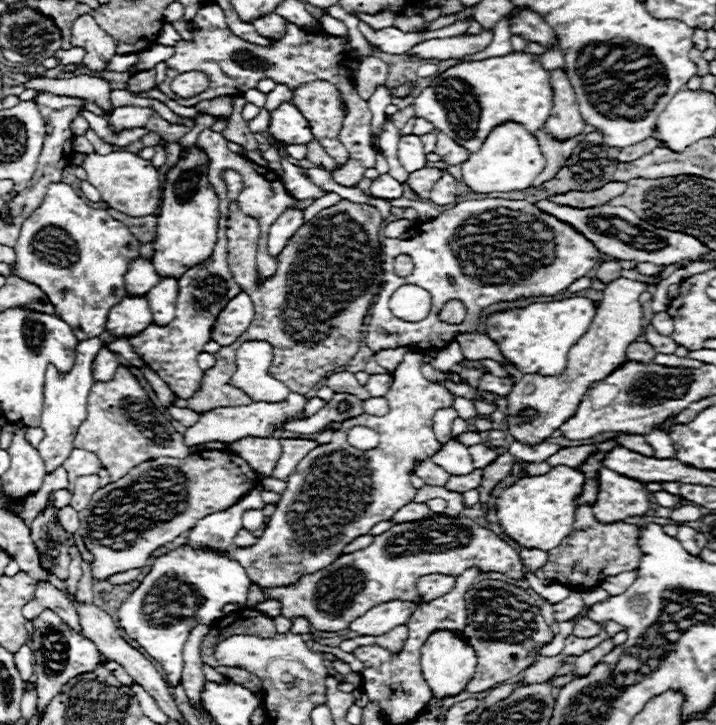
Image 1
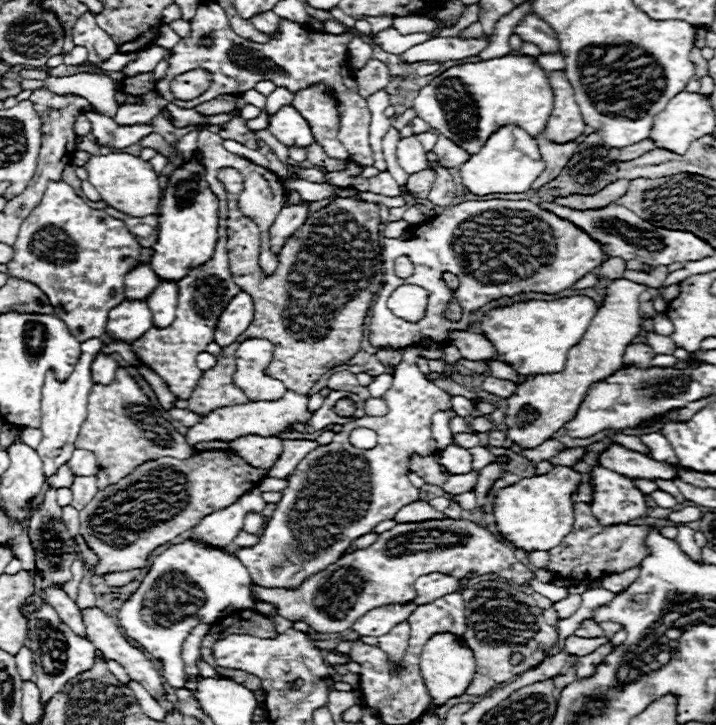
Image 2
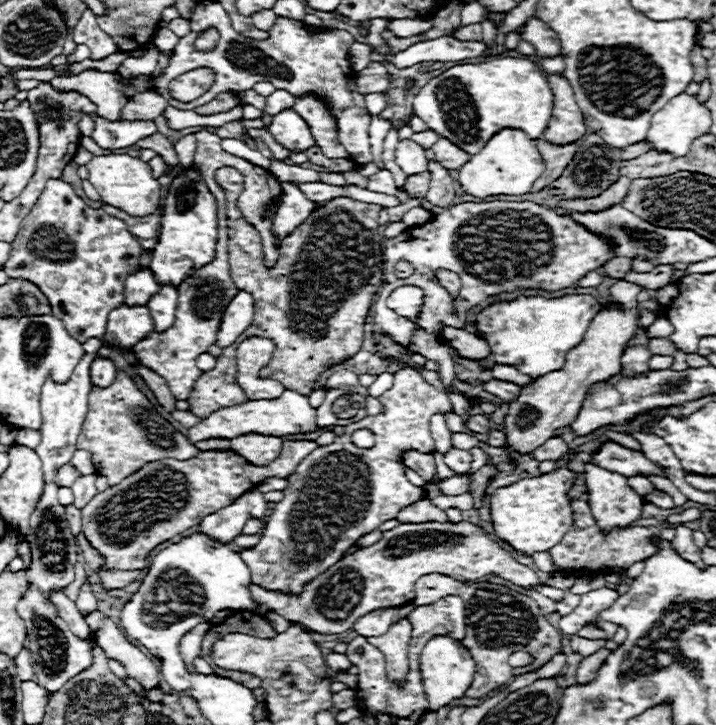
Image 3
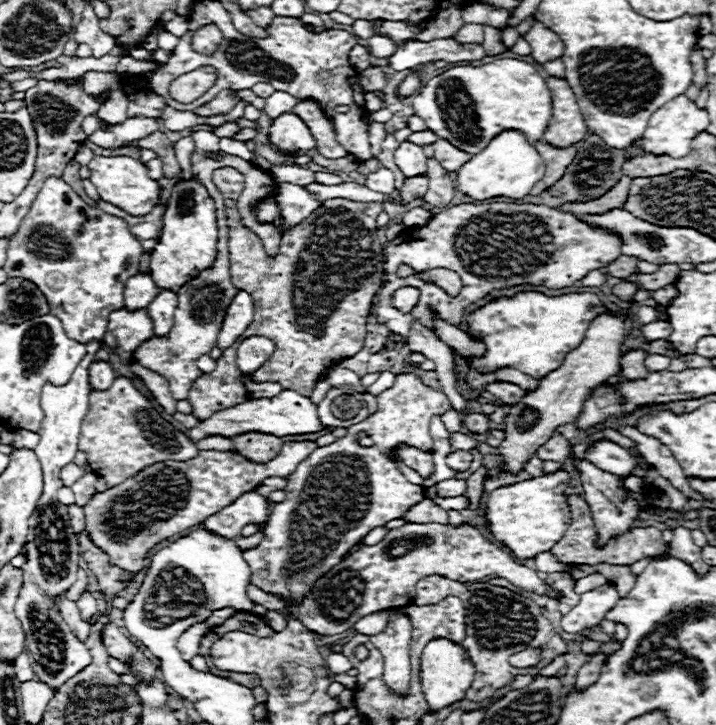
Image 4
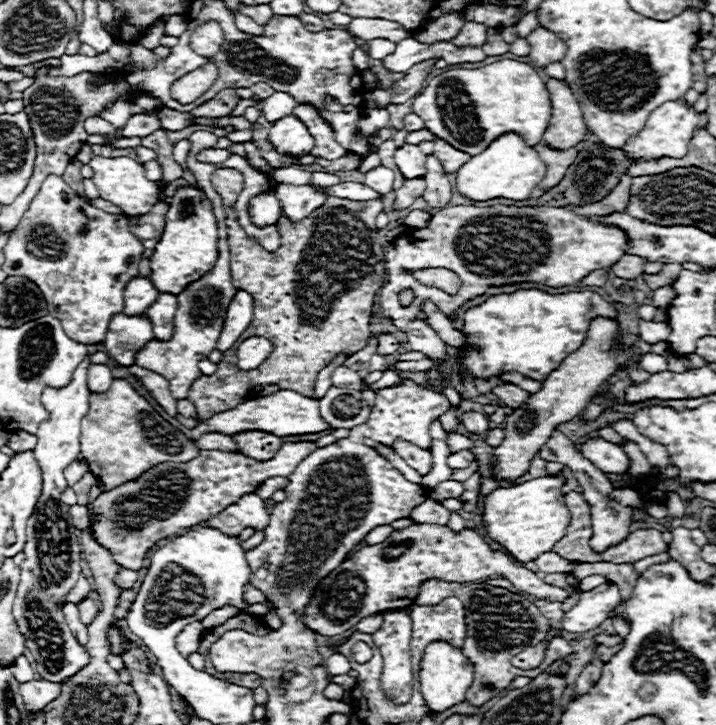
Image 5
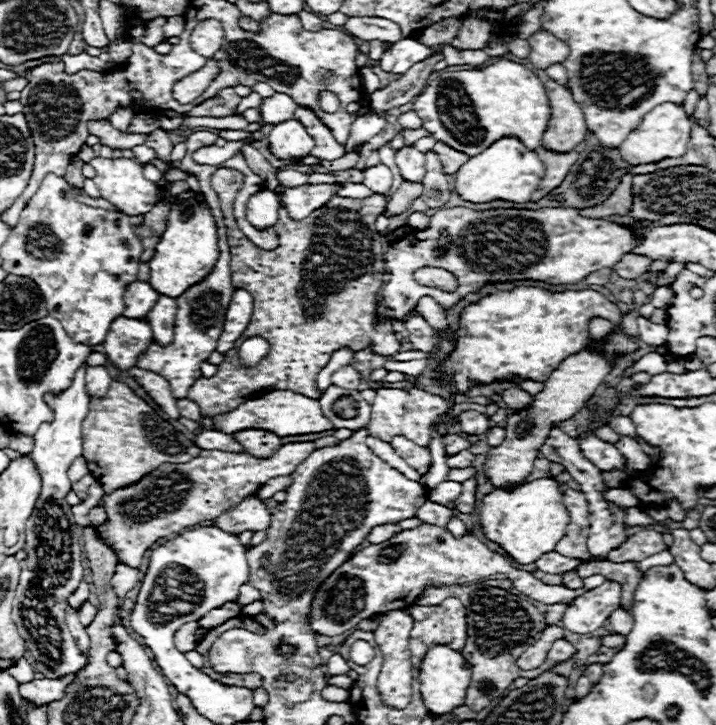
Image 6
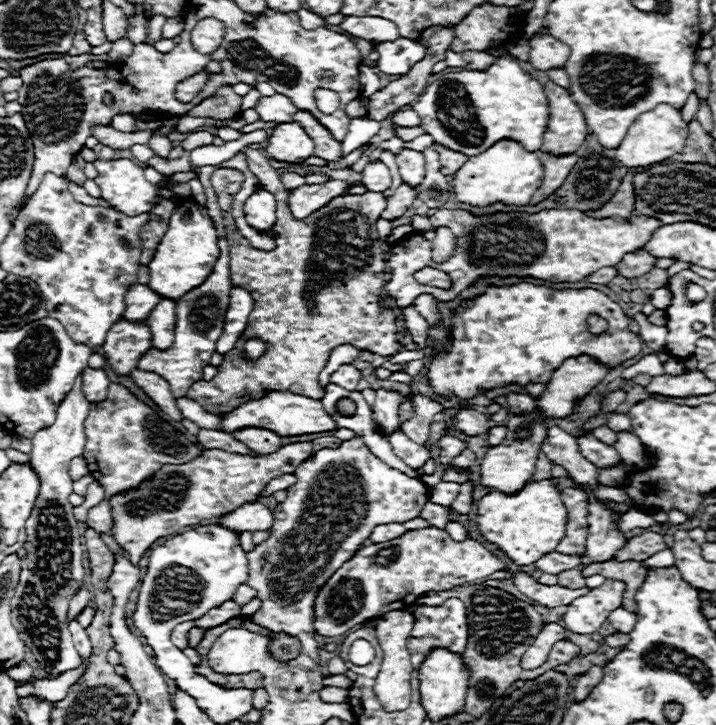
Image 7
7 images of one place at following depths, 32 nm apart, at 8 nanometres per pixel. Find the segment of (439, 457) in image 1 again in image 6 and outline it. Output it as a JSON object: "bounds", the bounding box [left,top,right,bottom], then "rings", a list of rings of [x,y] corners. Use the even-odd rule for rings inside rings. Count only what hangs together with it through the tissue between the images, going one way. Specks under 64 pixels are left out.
{"bounds":[448,450,476,468],"rings":[[[462,450],[460,454],[448,458],[448,466],[450,466],[450,468],[468,468],[468,466],[474,464],[474,458],[476,458],[476,456],[474,456],[470,450]]]}

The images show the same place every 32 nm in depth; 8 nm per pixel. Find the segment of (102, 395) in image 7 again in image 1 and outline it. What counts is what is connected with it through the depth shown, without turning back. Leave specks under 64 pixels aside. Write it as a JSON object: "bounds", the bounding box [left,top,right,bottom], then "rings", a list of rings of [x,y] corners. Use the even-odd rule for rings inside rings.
{"bounds":[92,348,120,382],"rings":[[[102,348],[102,350],[98,352],[98,356],[94,358],[94,364],[92,364],[94,380],[96,380],[96,382],[108,382],[108,380],[112,380],[118,366],[120,366],[120,364],[118,364],[114,352],[108,352],[106,348]]]}

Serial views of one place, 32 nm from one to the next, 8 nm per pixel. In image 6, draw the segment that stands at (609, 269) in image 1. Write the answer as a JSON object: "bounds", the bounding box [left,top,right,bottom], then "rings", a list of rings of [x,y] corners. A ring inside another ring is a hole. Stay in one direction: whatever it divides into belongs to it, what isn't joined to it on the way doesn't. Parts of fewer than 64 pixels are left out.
{"bounds":[614,254,652,280],"rings":[[[626,254],[616,266],[614,266],[614,272],[626,280],[634,280],[642,274],[648,272],[648,266],[652,264],[652,260],[648,256],[640,256],[640,254]]]}

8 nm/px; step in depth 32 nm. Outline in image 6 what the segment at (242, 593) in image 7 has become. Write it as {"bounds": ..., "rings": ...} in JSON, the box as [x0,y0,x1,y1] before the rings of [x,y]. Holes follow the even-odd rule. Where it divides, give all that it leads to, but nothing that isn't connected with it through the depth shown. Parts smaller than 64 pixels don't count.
{"bounds":[238,584,260,604],"rings":[[[244,584],[242,588],[240,588],[240,594],[238,594],[238,604],[250,604],[250,602],[254,602],[254,600],[258,600],[260,598],[260,594],[258,594],[258,590],[256,588],[252,588],[252,586],[248,586],[248,584]]]}

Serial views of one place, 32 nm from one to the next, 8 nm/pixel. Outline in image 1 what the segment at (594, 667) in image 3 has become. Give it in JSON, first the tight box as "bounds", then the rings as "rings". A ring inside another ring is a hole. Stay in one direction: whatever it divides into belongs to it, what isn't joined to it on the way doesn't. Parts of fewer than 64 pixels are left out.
{"bounds":[574,638,614,676],"rings":[[[608,638],[606,642],[602,642],[602,644],[596,646],[594,650],[590,650],[590,652],[586,652],[586,654],[582,654],[582,656],[576,656],[576,658],[574,658],[576,676],[586,676],[586,674],[594,668],[594,664],[598,664],[612,648],[614,648],[614,642]]]}

